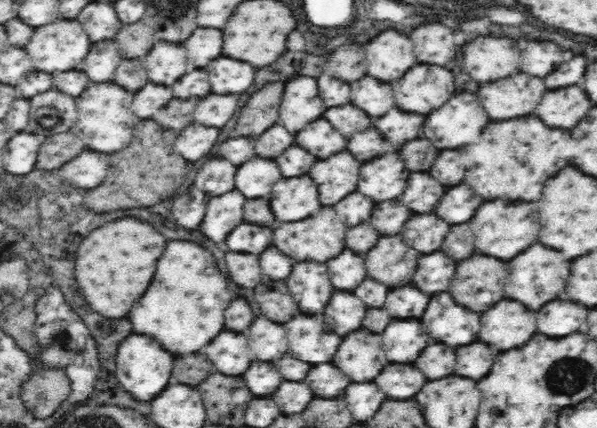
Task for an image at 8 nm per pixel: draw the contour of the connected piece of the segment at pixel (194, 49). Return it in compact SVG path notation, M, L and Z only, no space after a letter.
M198 28L184 42L188 64L192 68L204 68L210 60L222 56L222 32L216 28Z

